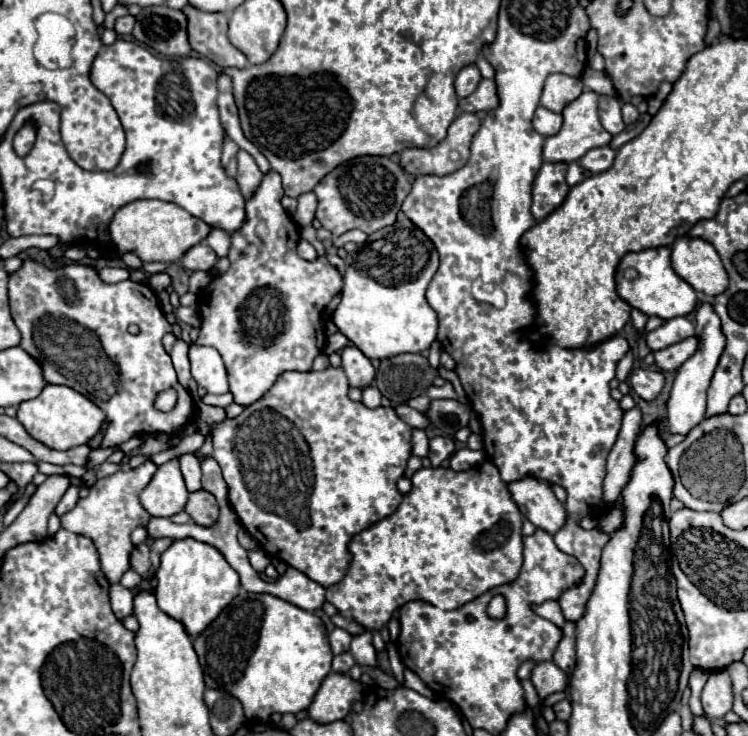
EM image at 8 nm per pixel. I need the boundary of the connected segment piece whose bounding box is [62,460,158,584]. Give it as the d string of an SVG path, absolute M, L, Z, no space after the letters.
M146 460L142 466L134 470L118 470L112 476L100 478L92 488L90 494L74 506L74 510L68 512L68 516L62 516L62 528L88 536L100 556L100 566L104 576L114 584L120 582L122 574L130 568L130 552L132 552L132 542L130 534L138 526L146 526L150 520L150 514L142 508L140 504L140 492L146 488L146 484L152 480L156 472L156 464L152 460Z

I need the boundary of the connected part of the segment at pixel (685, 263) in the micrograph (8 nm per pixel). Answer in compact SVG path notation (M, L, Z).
M678 238L672 244L672 268L694 290L706 296L716 296L728 286L728 276L718 252L702 238Z

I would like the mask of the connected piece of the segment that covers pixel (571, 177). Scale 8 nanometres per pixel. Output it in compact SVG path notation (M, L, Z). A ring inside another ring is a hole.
M578 162L570 164L568 174L566 174L566 182L568 182L568 186L576 186L576 184L582 182L582 180L584 180L584 170L580 168L580 164L578 164Z

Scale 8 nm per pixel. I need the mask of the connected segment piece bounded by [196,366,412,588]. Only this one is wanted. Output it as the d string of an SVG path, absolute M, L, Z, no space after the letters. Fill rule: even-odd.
M328 366L326 370L320 370L320 372L318 370L284 372L276 380L276 384L268 390L268 394L264 398L256 400L252 406L246 406L240 416L228 418L220 424L214 424L214 426L208 426L200 420L196 422L196 428L202 434L208 434L212 430L212 438L214 438L214 454L212 456L222 468L224 480L228 484L230 504L236 510L242 526L258 540L258 544L262 546L262 550L266 554L278 556L288 566L298 568L300 572L304 572L306 576L310 576L314 582L318 582L324 588L328 588L328 586L332 586L332 584L336 584L344 578L344 572L346 572L348 562L350 562L350 552L348 552L350 538L354 534L370 528L372 524L384 520L386 516L390 516L398 508L398 504L402 500L402 494L396 490L396 482L398 482L398 478L404 476L404 470L406 470L406 464L408 464L408 458L410 458L410 432L412 432L412 428L408 424L404 424L392 408L384 408L384 406L366 408L362 402L352 402L346 394L348 388L350 386L348 386L348 380L346 380L346 374L344 374L342 368Z

